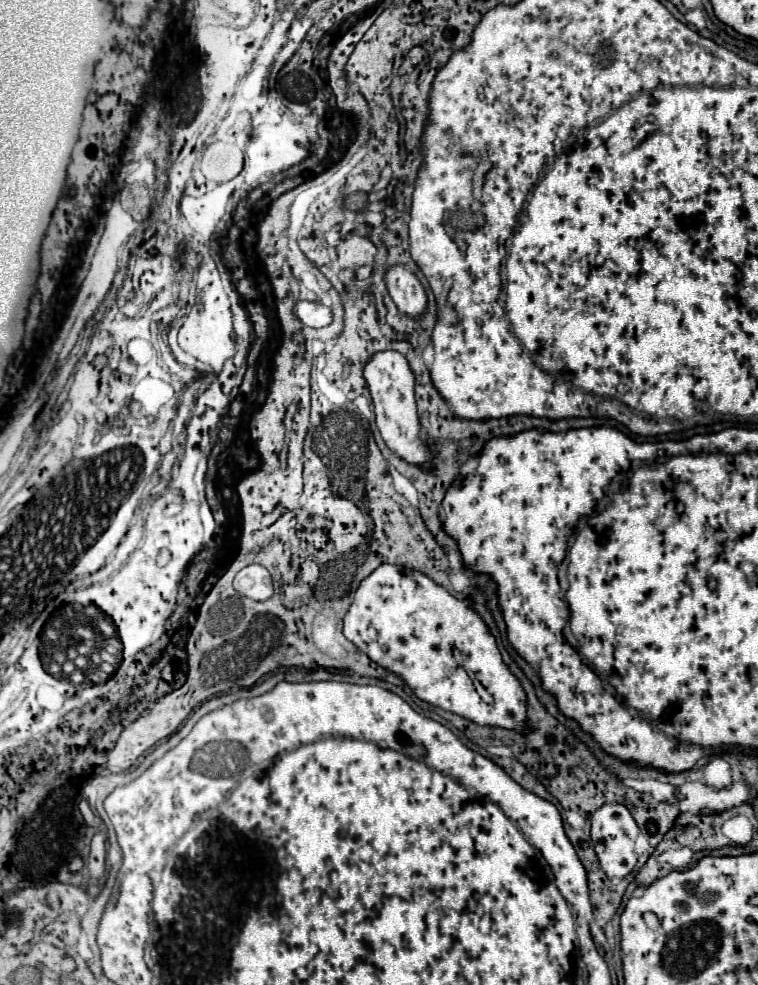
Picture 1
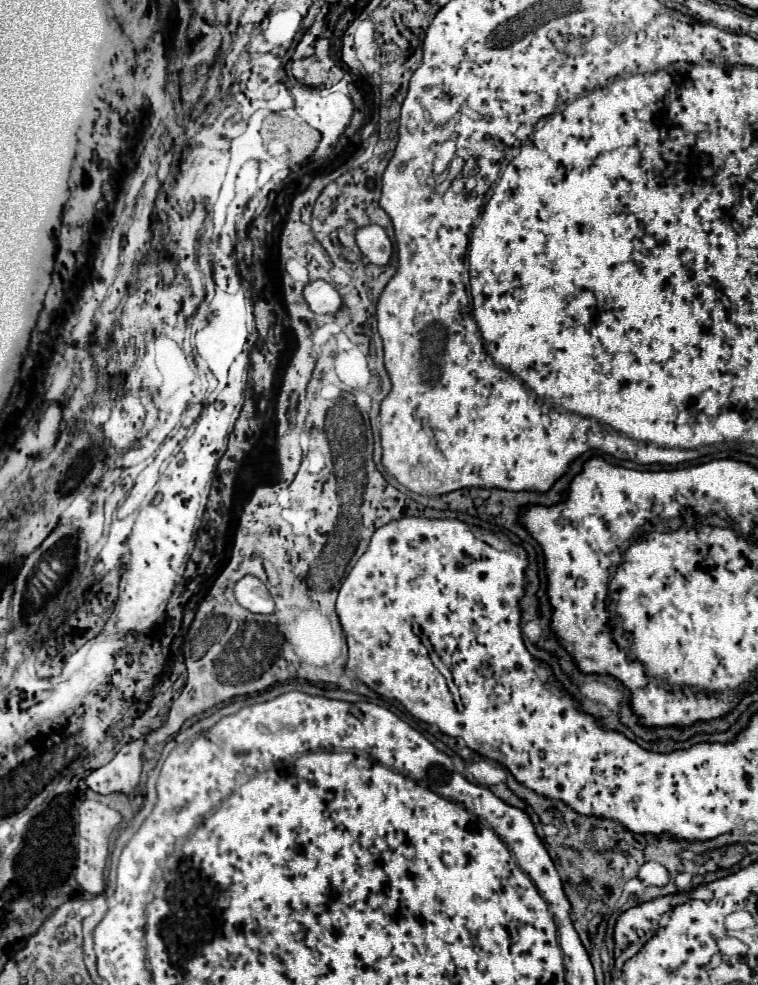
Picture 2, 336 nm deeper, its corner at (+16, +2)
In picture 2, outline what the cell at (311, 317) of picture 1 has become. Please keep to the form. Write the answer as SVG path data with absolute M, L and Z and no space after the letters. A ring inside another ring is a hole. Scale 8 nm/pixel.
M326 280L308 282L304 288L304 298L310 310L316 314L334 314L342 306L340 292Z

